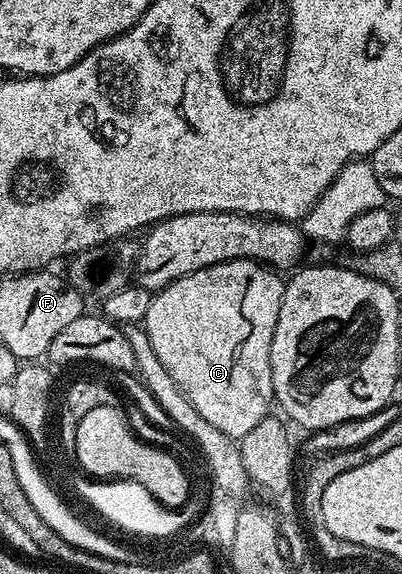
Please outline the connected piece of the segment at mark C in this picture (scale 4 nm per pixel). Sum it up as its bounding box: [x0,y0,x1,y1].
[141,261,284,439]

